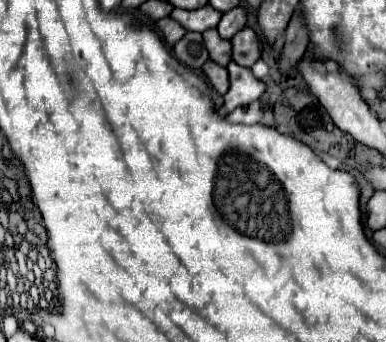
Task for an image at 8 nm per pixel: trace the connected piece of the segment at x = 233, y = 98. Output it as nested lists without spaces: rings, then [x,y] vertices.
[[[231,61],[227,65],[227,71],[229,71],[229,91],[223,95],[223,107],[219,111],[221,115],[231,113],[235,107],[245,107],[253,103],[265,91],[265,83],[255,79],[247,67],[239,67],[237,63]]]

